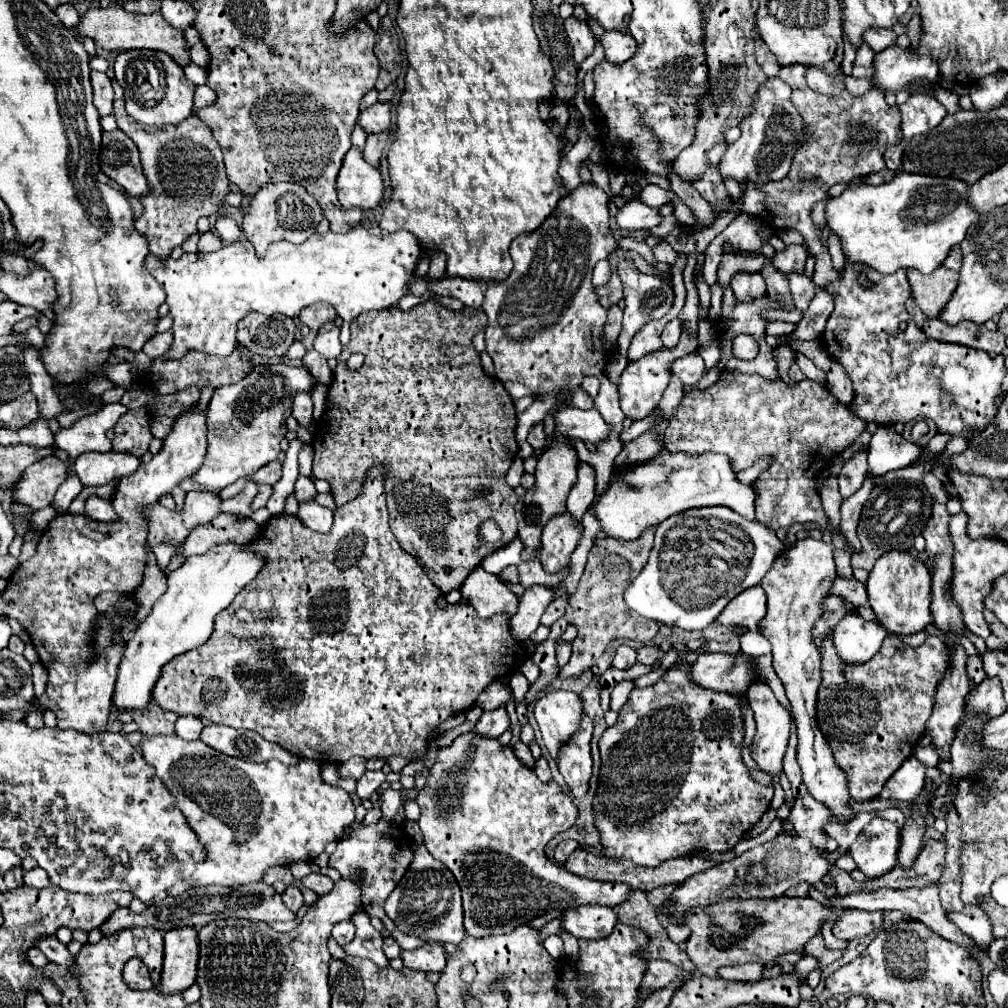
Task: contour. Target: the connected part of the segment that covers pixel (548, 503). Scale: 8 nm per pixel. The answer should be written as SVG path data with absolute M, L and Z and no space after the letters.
M555 434L555 442L551 444L551 448L541 454L537 468L535 468L535 486L527 490L527 494L523 498L519 498L519 502L515 504L515 512L517 512L517 522L519 522L519 540L523 542L523 550L521 550L521 558L523 560L535 560L535 552L539 550L539 536L543 526L557 514L563 514L565 510L565 500L567 494L571 490L571 484L575 484L575 476L577 476L577 452L575 448L569 444L569 440L565 436Z

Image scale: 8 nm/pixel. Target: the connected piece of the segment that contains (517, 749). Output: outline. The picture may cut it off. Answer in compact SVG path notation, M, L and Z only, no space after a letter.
M518 741L514 746L513 746L515 755L523 764L525 764L527 767L532 768L535 764L535 759L533 758L531 751L529 749L529 746L524 744L522 741Z

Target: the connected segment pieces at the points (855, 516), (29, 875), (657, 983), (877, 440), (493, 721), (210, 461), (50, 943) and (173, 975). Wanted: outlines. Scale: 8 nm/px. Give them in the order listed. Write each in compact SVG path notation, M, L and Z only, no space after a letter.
M867 478L863 482L863 486L847 500L843 500L843 506L841 506L841 524L839 524L839 530L841 534L847 538L847 542L853 546L853 552L861 552L861 542L857 538L857 524L859 524L859 514L861 514L861 508L873 488L873 478Z
M33 868L33 870L25 872L23 880L27 886L35 886L35 888L47 888L49 886L49 876L41 868Z
M649 960L645 978L643 978L643 984L641 984L641 990L639 990L639 996L647 998L651 992L667 986L675 978L687 980L687 978L691 978L691 974L685 974L681 968L675 968L675 964L667 964L663 960Z
M877 426L869 444L869 472L883 476L919 462L923 446L905 440L893 426Z
M505 706L495 708L491 712L483 712L481 720L475 726L475 732L481 736L493 736L499 738L505 730L509 730L511 722L509 722L509 714L505 710Z
M257 366L251 370L251 374L231 386L221 386L215 390L209 412L207 412L207 456L199 468L199 472L193 474L193 480L207 488L209 492L219 492L225 486L237 482L239 478L253 476L261 466L275 460L281 452L281 438L285 438L285 420L291 414L291 404L295 394L299 392L311 392L315 386L315 378L303 378L303 368L295 366Z
M47 936L47 938L41 938L39 942L37 942L37 948L53 962L53 964L61 964L61 966L75 966L73 962L75 962L75 956L71 956L69 954L69 950L67 950L67 946L65 944L61 944L55 936Z
M193 928L165 932L165 958L161 980L155 990L169 996L179 994L195 984L195 964L199 960L199 938Z

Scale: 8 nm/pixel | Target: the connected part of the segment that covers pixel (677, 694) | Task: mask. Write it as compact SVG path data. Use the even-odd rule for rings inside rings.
M673 666L669 672L661 676L661 680L647 688L635 688L629 694L629 700L619 712L619 722L613 728L607 728L599 740L601 750L601 770L599 770L599 788L593 798L593 814L595 814L595 826L601 836L603 854L611 858L625 858L635 862L643 868L655 868L665 860L681 858L697 852L729 852L733 850L739 840L747 836L747 832L753 828L753 824L759 822L759 818L769 810L773 788L765 788L757 784L743 764L741 758L741 742L743 742L743 718L741 718L741 700L733 694L719 694L719 692L707 692L705 688L691 686L689 680L689 666Z

